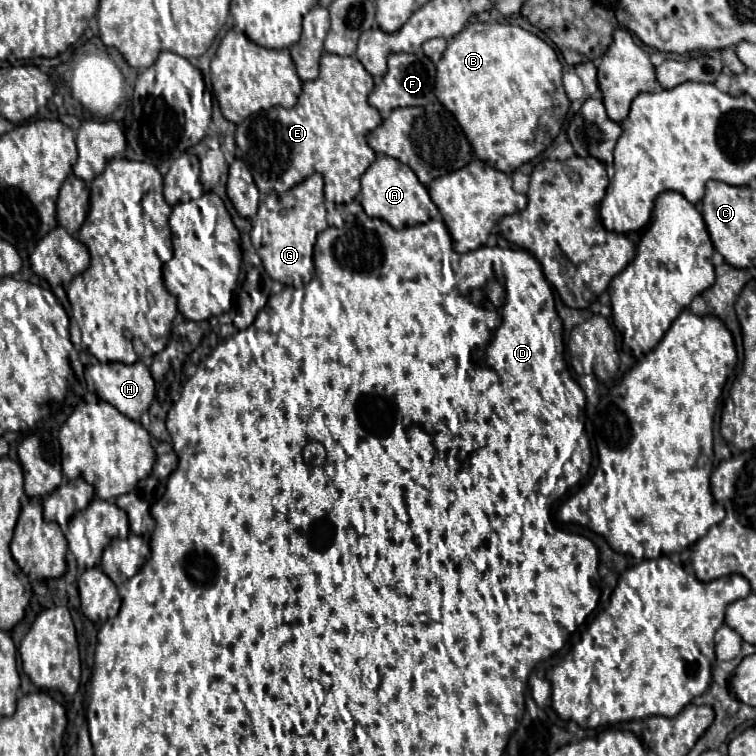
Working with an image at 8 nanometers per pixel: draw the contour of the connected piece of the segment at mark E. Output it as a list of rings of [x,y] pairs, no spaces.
[[[323,53],[319,77],[303,83],[303,93],[293,109],[271,107],[259,111],[237,125],[235,143],[243,153],[243,161],[249,165],[253,177],[263,183],[261,191],[287,191],[301,183],[313,171],[321,173],[325,179],[325,197],[333,203],[351,203],[359,193],[359,177],[375,161],[373,149],[367,145],[367,133],[375,129],[383,119],[377,109],[367,103],[373,89],[373,77],[365,71],[357,57],[341,57],[333,53]]]

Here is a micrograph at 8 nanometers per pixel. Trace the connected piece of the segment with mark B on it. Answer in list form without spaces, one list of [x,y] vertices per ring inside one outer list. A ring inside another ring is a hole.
[[[469,23],[451,39],[437,63],[435,95],[457,117],[475,155],[489,167],[511,175],[523,163],[537,157],[553,143],[569,111],[569,99],[561,85],[561,63],[551,45],[517,25]]]

